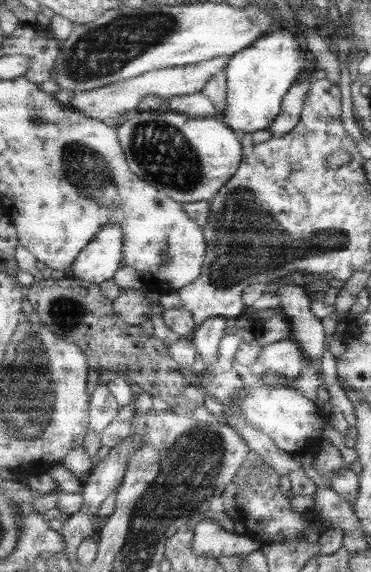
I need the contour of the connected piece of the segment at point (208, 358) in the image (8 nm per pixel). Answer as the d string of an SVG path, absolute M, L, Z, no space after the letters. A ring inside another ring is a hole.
M222 316L208 318L196 325L189 336L207 368L216 361L218 344L225 334L225 322Z

